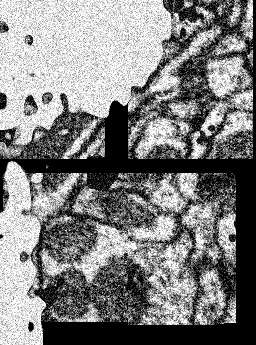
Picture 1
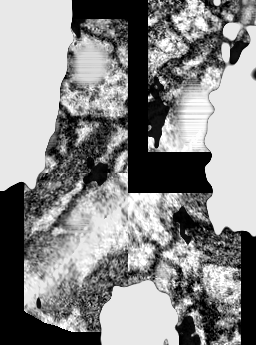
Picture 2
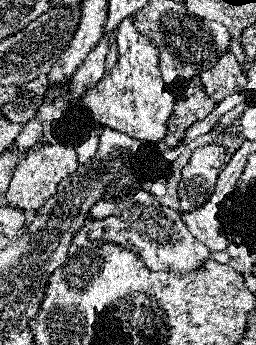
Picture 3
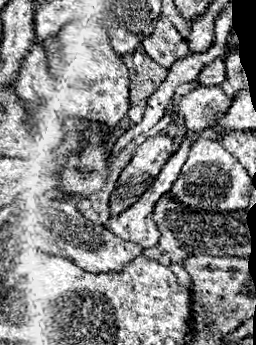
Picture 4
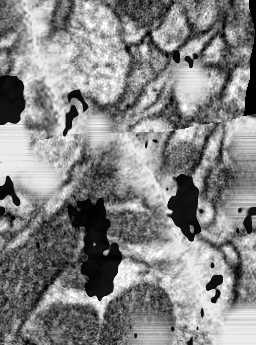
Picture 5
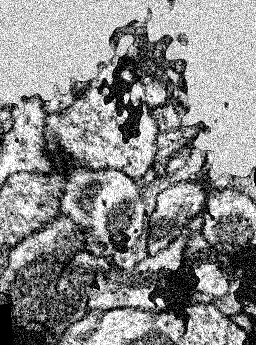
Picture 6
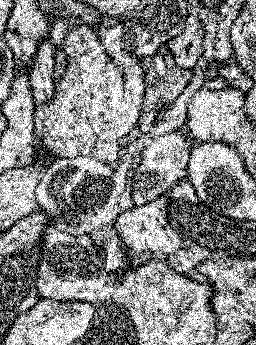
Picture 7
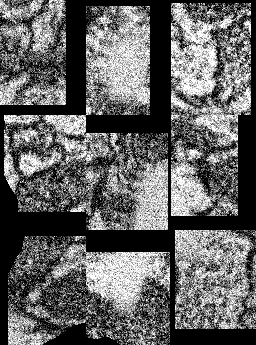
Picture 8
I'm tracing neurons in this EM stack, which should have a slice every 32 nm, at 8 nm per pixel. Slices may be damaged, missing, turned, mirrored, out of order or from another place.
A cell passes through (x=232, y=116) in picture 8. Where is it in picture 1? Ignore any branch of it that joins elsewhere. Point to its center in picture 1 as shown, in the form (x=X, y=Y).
(x=161, y=154)

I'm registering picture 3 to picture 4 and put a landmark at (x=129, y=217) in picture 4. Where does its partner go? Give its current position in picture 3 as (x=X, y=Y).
(x=198, y=215)

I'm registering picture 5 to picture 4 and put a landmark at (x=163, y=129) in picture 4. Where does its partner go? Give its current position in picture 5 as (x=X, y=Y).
(x=156, y=114)

